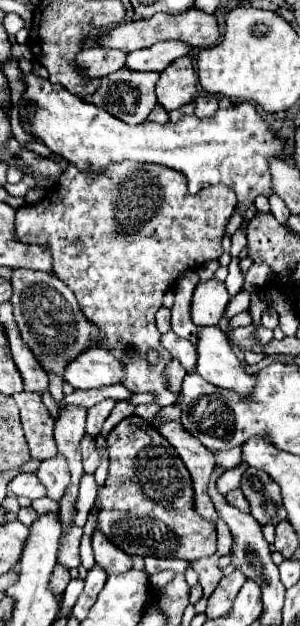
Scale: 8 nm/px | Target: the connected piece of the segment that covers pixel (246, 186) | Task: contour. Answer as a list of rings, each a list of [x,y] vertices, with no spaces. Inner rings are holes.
[[[32,71],[22,73],[22,77],[26,89],[22,93],[18,111],[20,119],[30,121],[30,133],[34,137],[42,139],[56,155],[80,169],[92,169],[92,173],[100,173],[108,163],[128,159],[138,163],[158,163],[182,171],[188,177],[190,193],[198,193],[208,185],[228,185],[238,195],[236,211],[226,227],[226,233],[230,235],[236,233],[242,223],[242,213],[258,195],[272,195],[268,159],[280,157],[284,143],[274,137],[250,103],[240,103],[226,111],[218,109],[208,119],[198,119],[192,115],[168,125],[152,121],[128,125],[124,121],[116,121],[116,117],[104,109],[82,101],[78,95],[72,95],[62,85],[54,85]],[[32,103],[34,111],[30,111]]]

